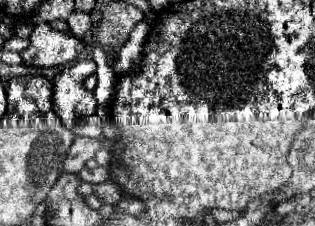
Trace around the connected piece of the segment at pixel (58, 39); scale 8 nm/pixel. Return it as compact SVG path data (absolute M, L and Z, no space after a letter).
M46 22L36 24L30 34L30 46L20 54L26 66L54 68L74 62L84 46L76 36L66 36L52 30Z

